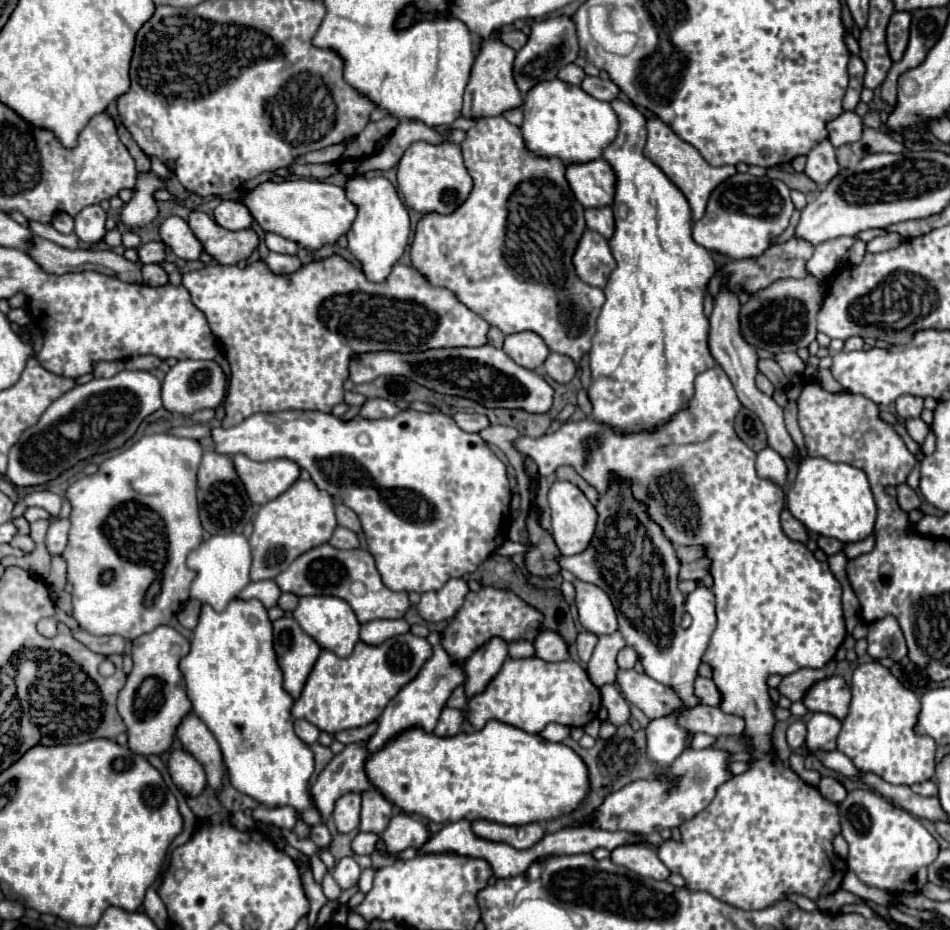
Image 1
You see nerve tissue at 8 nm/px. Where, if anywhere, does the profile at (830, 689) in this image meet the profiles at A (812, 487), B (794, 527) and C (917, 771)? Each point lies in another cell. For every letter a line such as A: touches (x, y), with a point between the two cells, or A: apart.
A: apart
B: apart
C: touches (849, 702)

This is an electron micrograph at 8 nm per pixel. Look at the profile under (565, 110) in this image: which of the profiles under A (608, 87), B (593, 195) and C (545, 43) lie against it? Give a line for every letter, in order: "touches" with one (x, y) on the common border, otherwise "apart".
A: touches (593, 96)
B: touches (583, 162)
C: touches (537, 84)

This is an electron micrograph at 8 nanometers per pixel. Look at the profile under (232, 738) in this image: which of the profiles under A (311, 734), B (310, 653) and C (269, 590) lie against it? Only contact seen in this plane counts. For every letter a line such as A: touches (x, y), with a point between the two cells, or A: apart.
A: touches (297, 735)
B: touches (278, 665)
C: touches (253, 599)

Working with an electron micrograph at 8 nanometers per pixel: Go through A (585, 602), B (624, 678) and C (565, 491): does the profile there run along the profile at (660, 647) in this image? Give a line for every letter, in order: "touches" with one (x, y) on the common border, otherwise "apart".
A: touches (601, 590)
B: touches (664, 687)
C: touches (590, 538)

